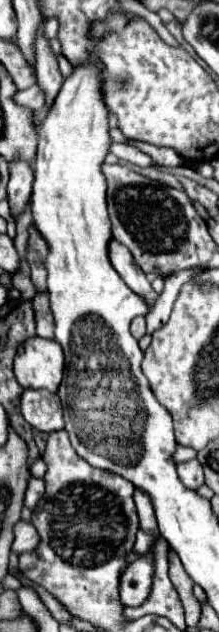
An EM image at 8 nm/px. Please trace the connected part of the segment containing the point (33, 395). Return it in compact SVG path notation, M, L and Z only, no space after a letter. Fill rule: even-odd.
M25 389L21 397L21 413L33 429L45 433L65 427L59 395L47 389Z

